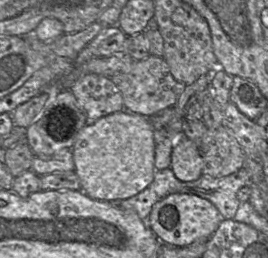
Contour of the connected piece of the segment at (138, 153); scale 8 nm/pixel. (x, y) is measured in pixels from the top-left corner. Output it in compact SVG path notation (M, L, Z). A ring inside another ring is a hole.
M124 109L102 117L92 125L85 125L78 132L71 148L74 171L81 184L80 190L91 199L107 202L128 199L142 192L154 179L157 138L159 137L149 118Z

